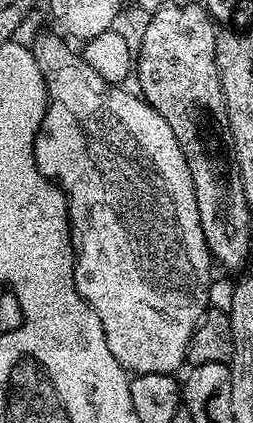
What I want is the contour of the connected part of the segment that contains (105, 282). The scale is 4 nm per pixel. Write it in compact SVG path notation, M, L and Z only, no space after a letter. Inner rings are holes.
M59 32L40 33L30 48L38 67L42 71L42 79L48 88L48 110L44 113L44 122L36 134L36 166L38 171L48 180L56 182L65 199L68 201L68 226L72 229L72 247L76 254L76 270L74 283L82 299L98 315L102 323L102 331L106 335L106 343L110 347L110 355L118 359L122 368L129 374L138 373L170 373L175 374L180 364L185 364L188 355L188 344L210 307L208 296L212 293L212 269L214 262L208 252L206 235L202 235L202 219L198 219L198 199L194 195L194 179L190 179L190 167L186 167L186 155L182 155L182 147L178 147L178 139L174 139L174 131L170 131L170 123L154 107L135 92L127 93L127 88L112 85L90 63L85 61L79 52L76 53L67 45Z

